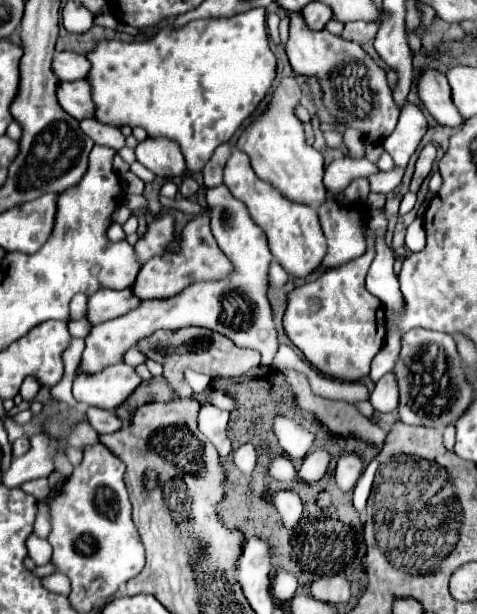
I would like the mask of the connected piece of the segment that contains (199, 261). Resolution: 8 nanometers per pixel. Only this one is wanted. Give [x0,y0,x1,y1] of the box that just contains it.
[133,216,233,300]

